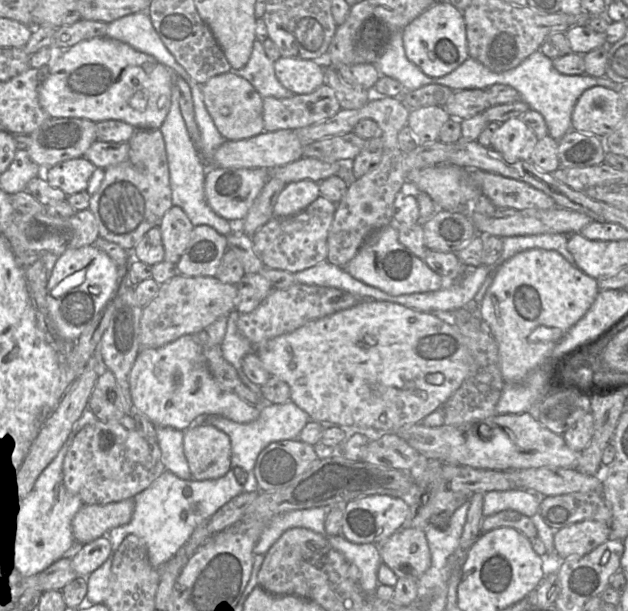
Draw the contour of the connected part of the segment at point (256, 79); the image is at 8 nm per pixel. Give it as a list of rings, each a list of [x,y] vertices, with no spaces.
[[[257,39],[253,43],[247,64],[241,69],[231,71],[249,81],[263,98],[289,98],[294,95],[276,78],[274,62],[268,58],[262,42]]]

